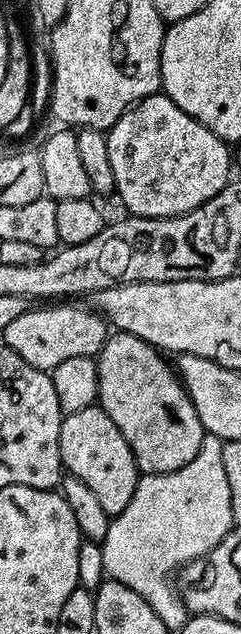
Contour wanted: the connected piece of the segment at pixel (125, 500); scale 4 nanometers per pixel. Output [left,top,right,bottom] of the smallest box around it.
[60,405,142,517]

